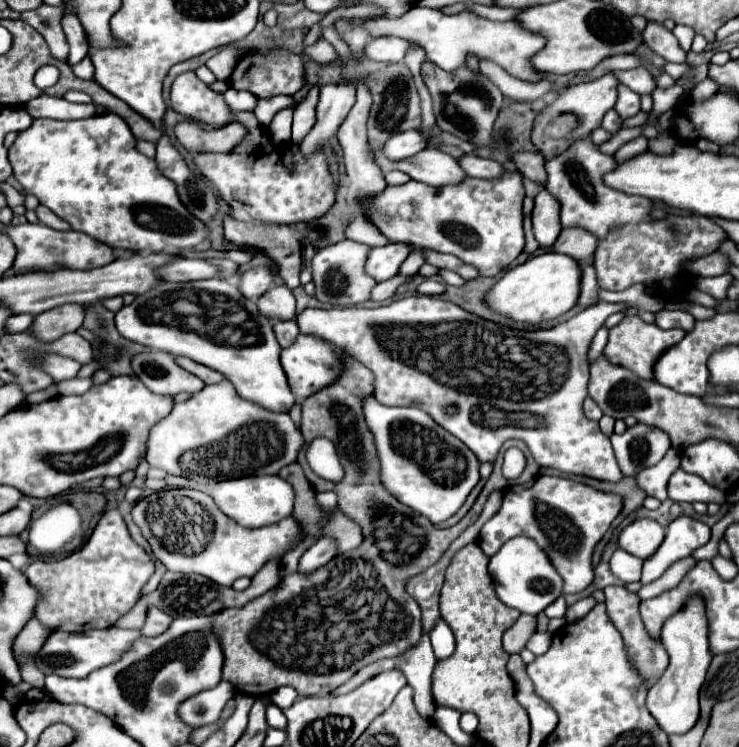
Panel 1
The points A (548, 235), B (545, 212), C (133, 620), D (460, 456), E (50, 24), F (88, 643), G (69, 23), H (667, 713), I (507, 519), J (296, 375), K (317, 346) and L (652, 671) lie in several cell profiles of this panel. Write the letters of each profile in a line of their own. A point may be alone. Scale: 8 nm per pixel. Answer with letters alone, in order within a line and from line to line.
A B
C
D
E
F
G
H
I
J K
L

